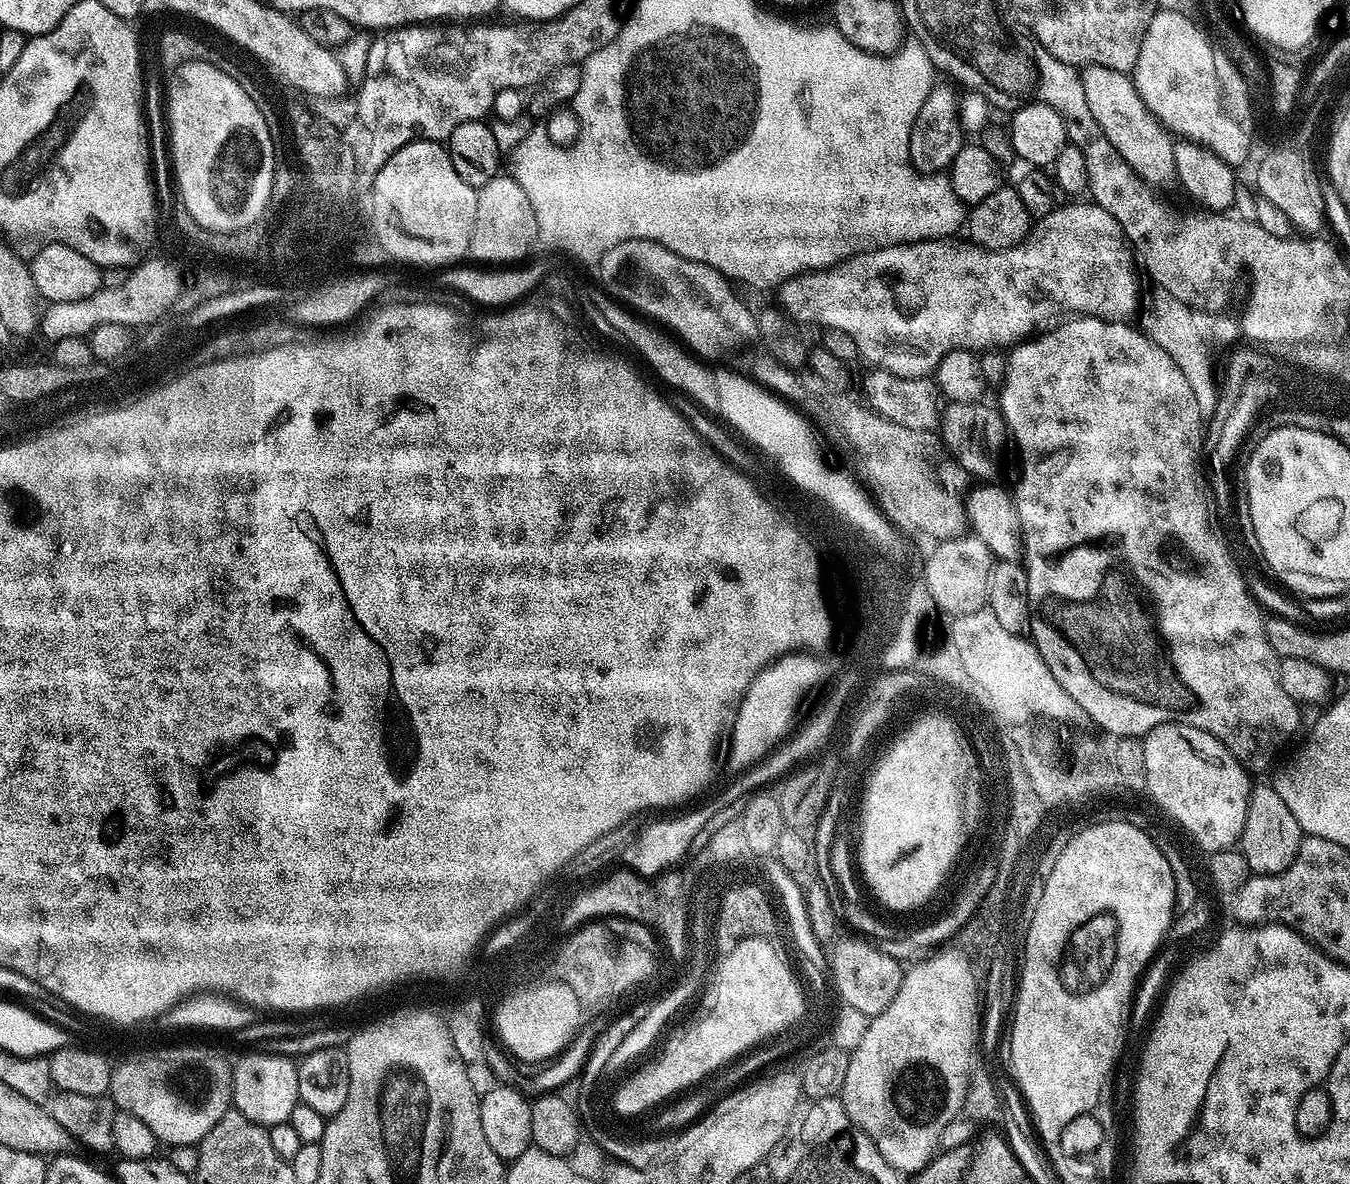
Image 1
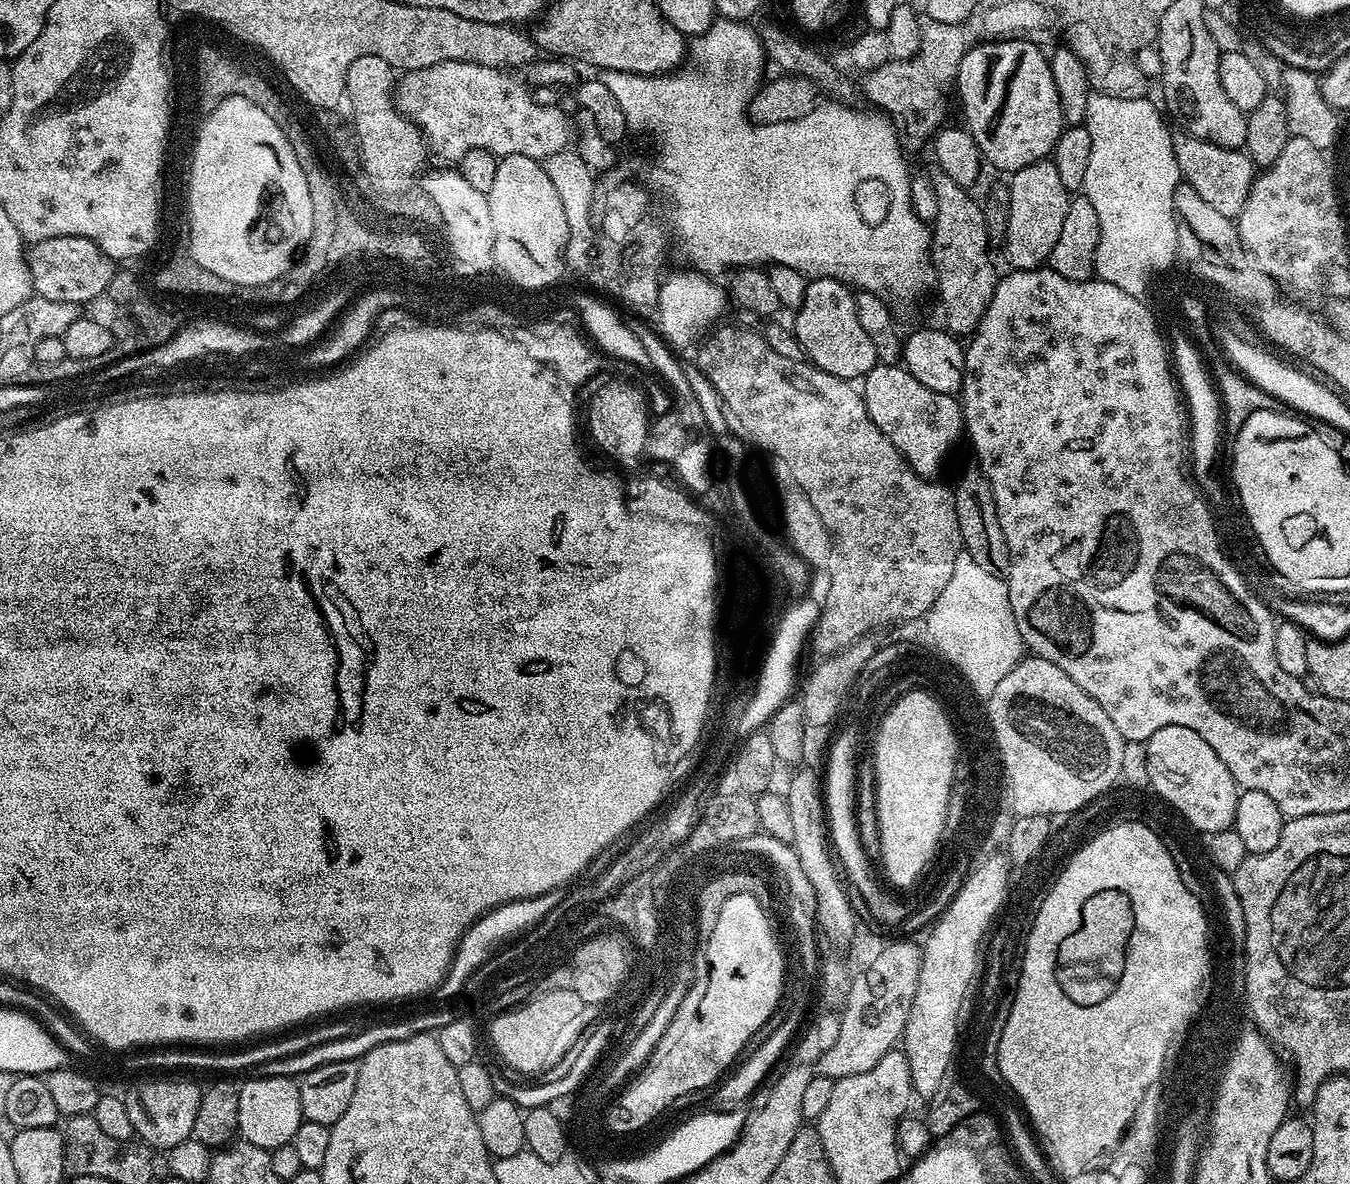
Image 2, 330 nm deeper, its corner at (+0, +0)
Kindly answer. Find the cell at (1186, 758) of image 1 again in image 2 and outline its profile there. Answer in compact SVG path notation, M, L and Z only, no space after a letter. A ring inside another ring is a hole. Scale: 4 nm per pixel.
M1162 726L1146 743L1148 782L1161 801L1171 802L1178 810L1188 812L1200 828L1226 830L1235 825L1240 792L1230 770L1226 770L1226 762L1210 750L1210 742L1202 742L1200 735L1186 730L1186 726Z

